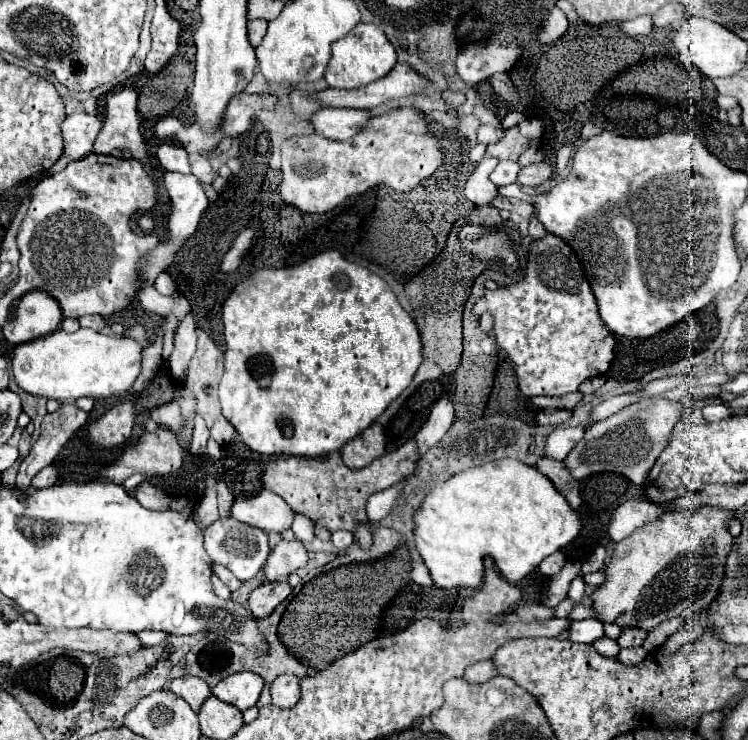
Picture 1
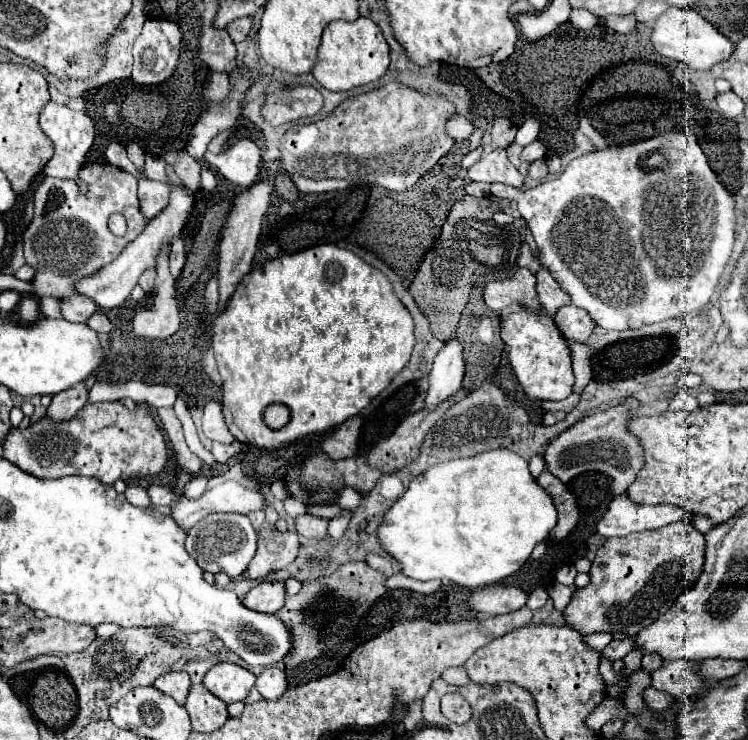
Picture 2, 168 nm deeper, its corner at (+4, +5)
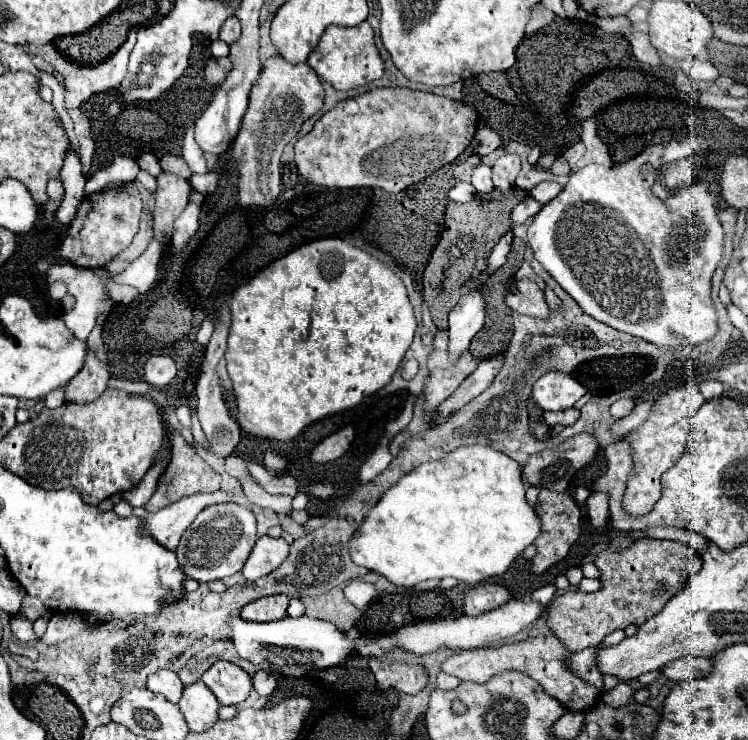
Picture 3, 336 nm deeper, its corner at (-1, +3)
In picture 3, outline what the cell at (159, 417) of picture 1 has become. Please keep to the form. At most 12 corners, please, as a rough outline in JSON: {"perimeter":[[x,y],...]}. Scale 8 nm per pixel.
{"perimeter":[[179,431],[171,463],[145,503],[149,513],[183,497],[213,493],[213,471]]}

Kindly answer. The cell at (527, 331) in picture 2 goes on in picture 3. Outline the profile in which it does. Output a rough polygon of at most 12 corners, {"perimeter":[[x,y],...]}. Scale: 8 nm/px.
{"perimeter":[[547,373],[533,387],[543,411],[563,411],[585,395],[565,373]]}

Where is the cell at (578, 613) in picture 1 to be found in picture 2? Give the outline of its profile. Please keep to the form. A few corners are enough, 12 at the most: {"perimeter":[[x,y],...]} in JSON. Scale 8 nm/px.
{"perimeter":[[554,583],[548,589],[554,607],[563,612],[574,587]]}

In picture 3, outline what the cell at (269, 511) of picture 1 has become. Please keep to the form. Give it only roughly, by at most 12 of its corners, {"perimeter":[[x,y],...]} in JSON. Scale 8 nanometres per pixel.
{"perimeter":[[223,491],[185,497],[143,517],[143,531],[175,549],[183,531]]}

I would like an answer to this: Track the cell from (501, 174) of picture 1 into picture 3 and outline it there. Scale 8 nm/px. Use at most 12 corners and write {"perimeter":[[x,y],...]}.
{"perimeter":[[531,195],[511,211],[511,229],[527,223],[541,209]]}

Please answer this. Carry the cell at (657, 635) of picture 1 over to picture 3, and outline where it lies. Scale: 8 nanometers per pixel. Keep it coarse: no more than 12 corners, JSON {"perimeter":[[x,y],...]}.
{"perimeter":[[619,683],[603,701],[621,707],[633,697],[629,683]]}

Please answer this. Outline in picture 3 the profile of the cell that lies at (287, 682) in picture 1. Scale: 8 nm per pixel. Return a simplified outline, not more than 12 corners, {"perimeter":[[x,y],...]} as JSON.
{"perimeter":[[269,671],[253,675],[253,689],[269,697],[277,685],[277,677]]}

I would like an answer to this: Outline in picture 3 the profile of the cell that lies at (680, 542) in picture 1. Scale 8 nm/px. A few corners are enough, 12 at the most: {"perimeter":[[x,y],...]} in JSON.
{"perimeter":[[677,541],[601,551],[601,591],[555,597],[571,653],[645,623],[701,569]]}

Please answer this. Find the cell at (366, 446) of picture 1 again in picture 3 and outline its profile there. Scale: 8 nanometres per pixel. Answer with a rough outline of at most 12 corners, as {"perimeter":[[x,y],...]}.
{"perimeter":[[351,425],[319,441],[309,457],[329,463],[347,453],[355,439]]}

